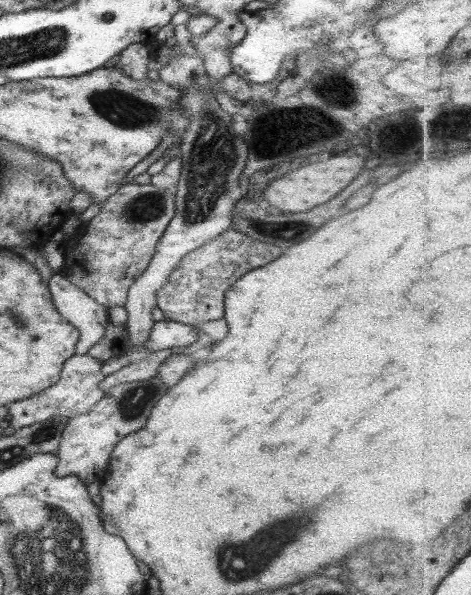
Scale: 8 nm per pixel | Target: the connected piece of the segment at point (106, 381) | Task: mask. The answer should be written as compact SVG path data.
M171 349L157 350L144 353L131 359L131 362L120 369L108 374L100 382L100 389L105 393L114 385L125 382L136 382L152 378L157 374L160 363L164 362L173 353Z

